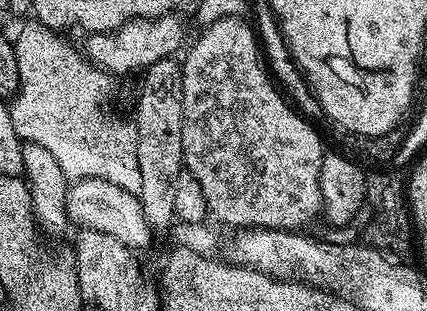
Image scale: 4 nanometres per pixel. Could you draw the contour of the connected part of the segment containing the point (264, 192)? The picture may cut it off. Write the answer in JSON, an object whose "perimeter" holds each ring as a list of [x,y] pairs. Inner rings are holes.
{"perimeter":[[[229,16],[218,19],[212,25],[203,26],[200,38],[192,45],[188,54],[182,57],[182,151],[187,172],[198,179],[198,187],[202,187],[202,195],[206,195],[208,212],[217,217],[224,225],[233,225],[236,231],[244,229],[279,229],[283,231],[304,231],[307,225],[322,213],[320,200],[320,172],[326,156],[324,145],[316,134],[311,120],[305,119],[289,102],[285,94],[274,84],[265,62],[262,60],[262,46],[258,34],[251,24],[248,25],[243,16]]]}

